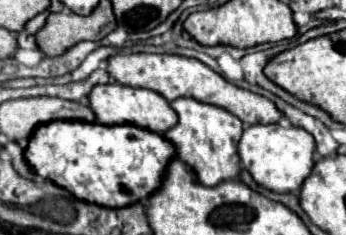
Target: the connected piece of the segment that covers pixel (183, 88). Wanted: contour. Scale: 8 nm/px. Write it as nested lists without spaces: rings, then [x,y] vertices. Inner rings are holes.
[[[132,53],[132,55],[112,55],[108,57],[108,75],[116,79],[122,85],[128,87],[142,87],[160,93],[166,101],[174,101],[178,97],[192,97],[202,103],[210,103],[216,107],[222,107],[236,115],[244,125],[256,125],[256,123],[278,123],[282,119],[280,111],[272,101],[268,101],[262,95],[256,95],[252,91],[240,89],[198,59],[188,59],[180,55],[152,55],[152,53]]]

